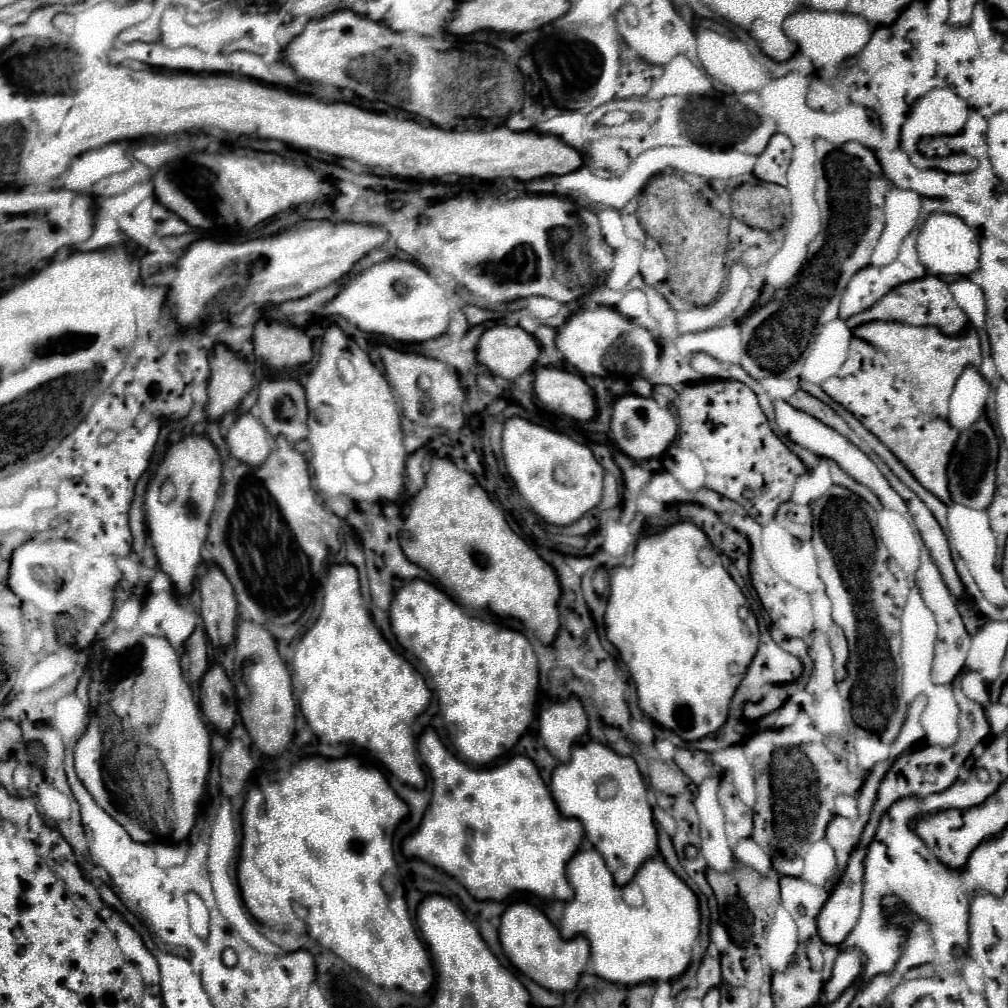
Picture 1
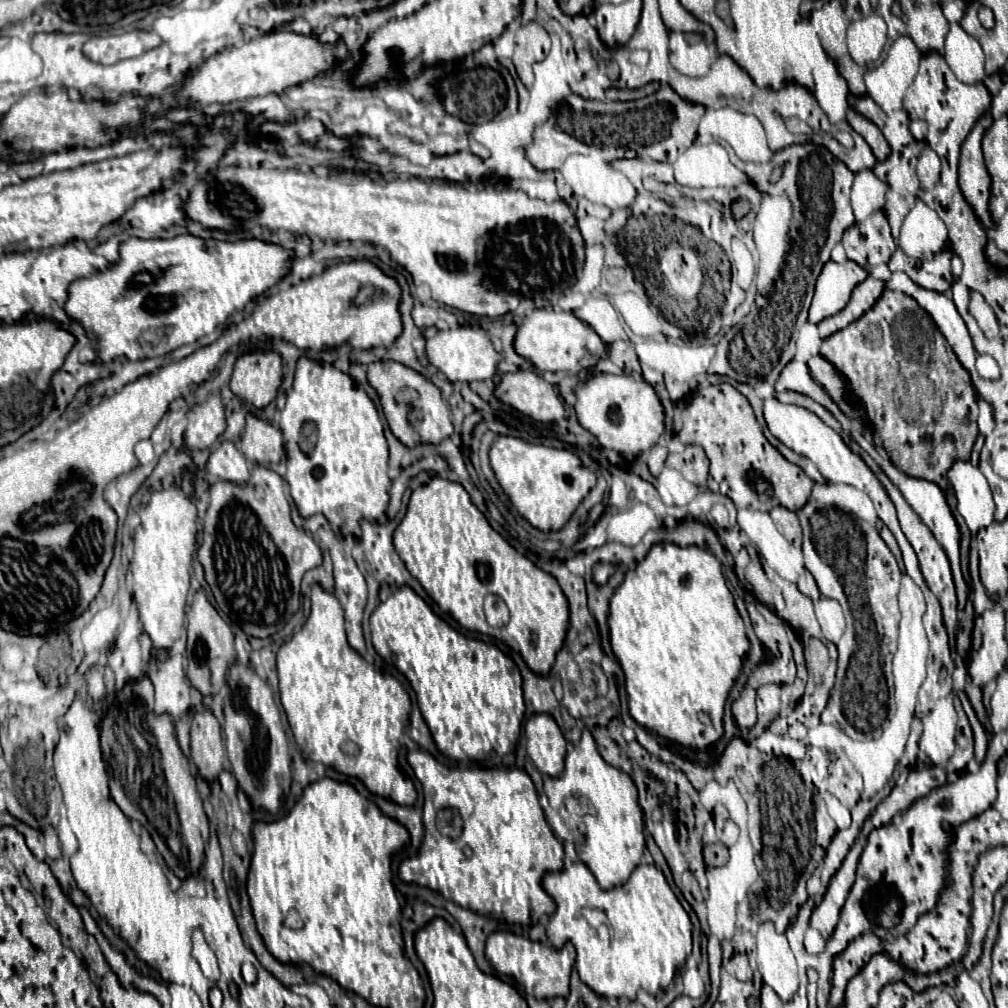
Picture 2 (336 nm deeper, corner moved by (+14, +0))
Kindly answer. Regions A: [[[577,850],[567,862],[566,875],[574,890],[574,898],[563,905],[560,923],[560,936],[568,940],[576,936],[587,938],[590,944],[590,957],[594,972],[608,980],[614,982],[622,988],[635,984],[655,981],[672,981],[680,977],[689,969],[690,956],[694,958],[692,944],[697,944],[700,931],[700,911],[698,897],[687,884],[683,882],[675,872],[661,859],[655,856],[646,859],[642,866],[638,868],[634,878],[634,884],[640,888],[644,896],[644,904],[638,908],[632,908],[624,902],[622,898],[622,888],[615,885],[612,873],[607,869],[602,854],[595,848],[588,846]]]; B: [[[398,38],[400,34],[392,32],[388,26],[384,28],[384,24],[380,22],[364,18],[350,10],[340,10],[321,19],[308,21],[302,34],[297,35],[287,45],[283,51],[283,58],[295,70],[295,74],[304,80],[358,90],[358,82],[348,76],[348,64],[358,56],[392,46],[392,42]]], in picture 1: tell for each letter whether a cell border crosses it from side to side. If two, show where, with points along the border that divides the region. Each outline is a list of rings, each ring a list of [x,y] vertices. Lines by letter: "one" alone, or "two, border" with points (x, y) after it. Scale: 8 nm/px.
A: one
B: one

